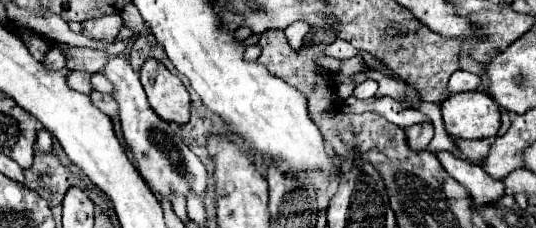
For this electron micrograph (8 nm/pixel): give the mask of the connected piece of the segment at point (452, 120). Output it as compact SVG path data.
M481 90L451 94L441 104L441 112L447 132L465 140L493 138L501 126L497 102Z

